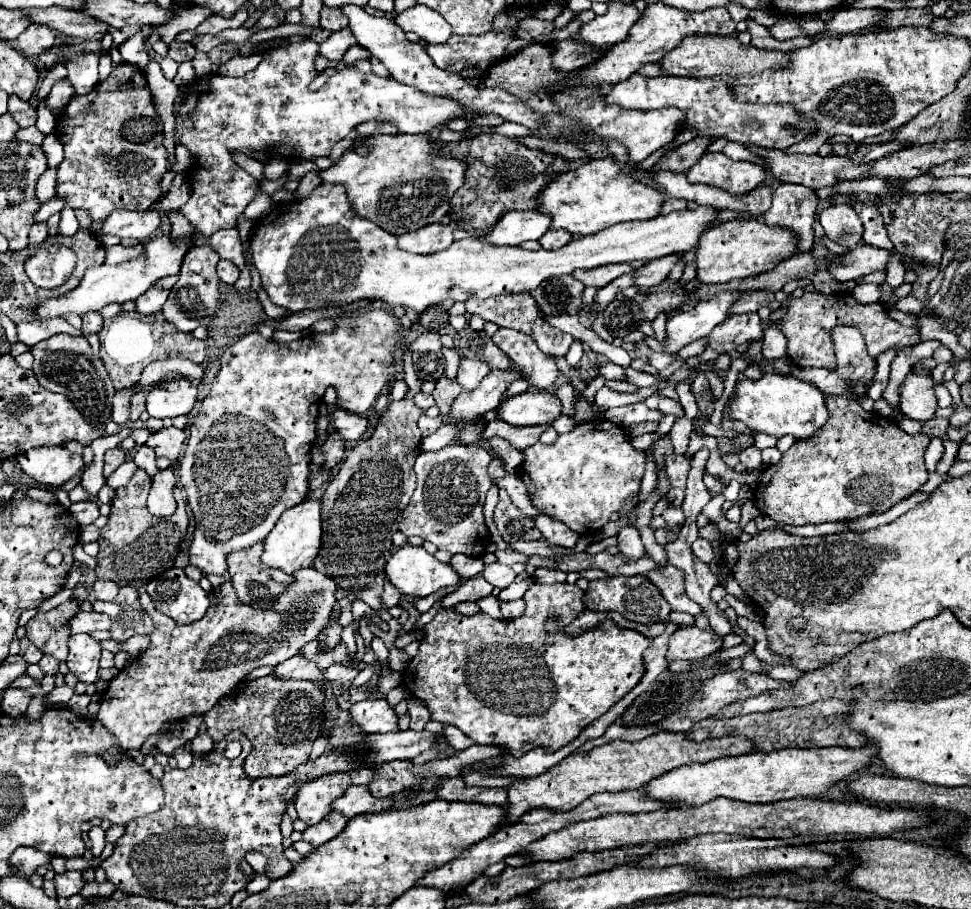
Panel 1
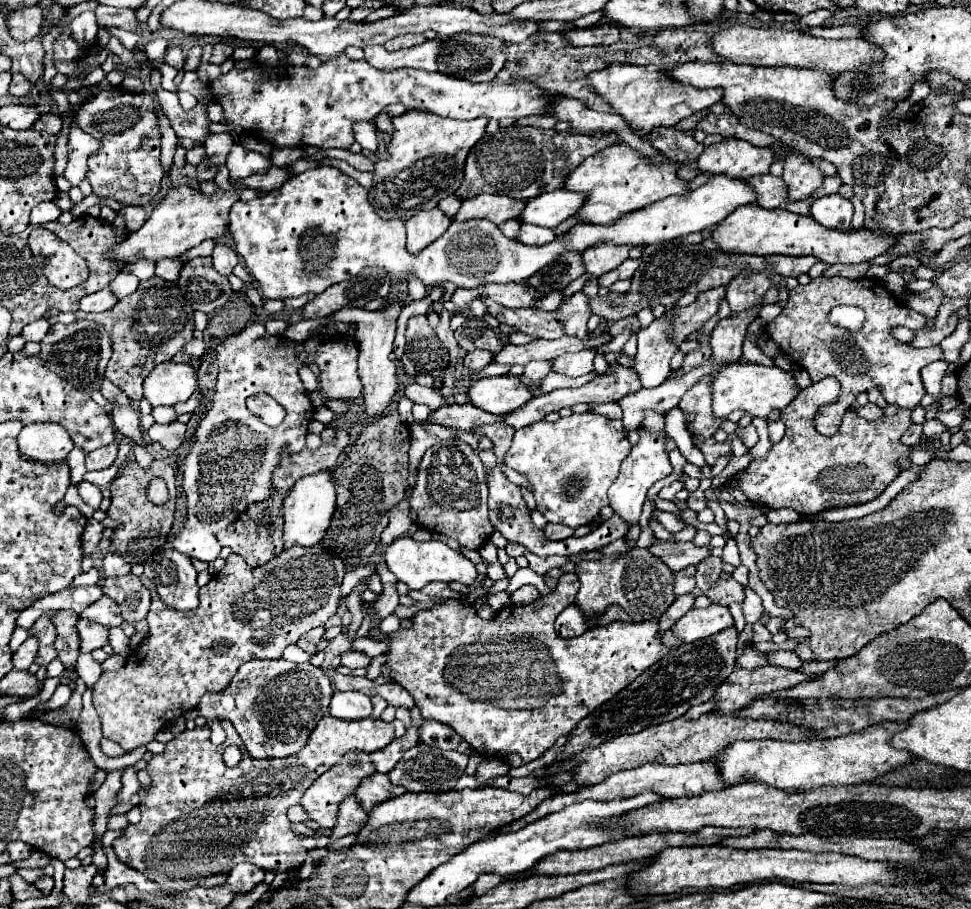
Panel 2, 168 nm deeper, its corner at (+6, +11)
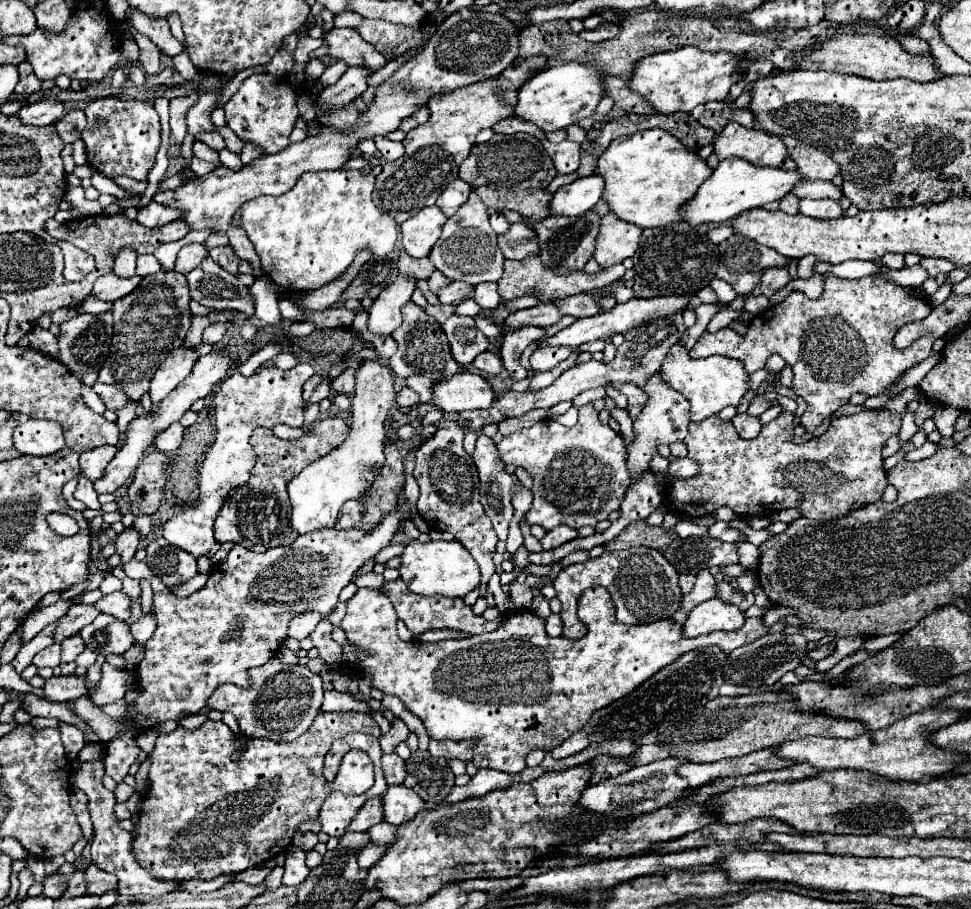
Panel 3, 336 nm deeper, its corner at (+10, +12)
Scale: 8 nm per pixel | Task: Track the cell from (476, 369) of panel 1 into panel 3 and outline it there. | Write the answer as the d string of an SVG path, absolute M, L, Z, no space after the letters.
M482 352L480 356L476 356L476 360L472 362L472 368L480 370L480 372L486 372L490 376L496 376L500 374L502 370L502 360L500 356L496 356L494 352Z

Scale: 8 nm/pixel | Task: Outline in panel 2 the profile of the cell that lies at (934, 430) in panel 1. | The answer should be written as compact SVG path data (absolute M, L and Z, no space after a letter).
M912 424L908 427L908 430L902 435L901 442L904 445L912 447L921 440L923 436L923 427L921 425Z

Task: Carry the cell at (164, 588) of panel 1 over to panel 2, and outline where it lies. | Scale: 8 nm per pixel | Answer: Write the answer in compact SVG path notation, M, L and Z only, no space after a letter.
M176 549L154 553L144 563L144 575L156 585L158 595L170 607L180 611L198 607L198 573L188 555L182 555Z

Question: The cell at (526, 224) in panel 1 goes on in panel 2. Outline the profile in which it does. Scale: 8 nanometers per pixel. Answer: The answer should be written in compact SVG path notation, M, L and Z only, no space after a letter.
M568 189L542 193L526 203L524 215L518 221L554 229L560 223L564 223L566 219L574 217L584 203L586 203L584 193L574 193Z

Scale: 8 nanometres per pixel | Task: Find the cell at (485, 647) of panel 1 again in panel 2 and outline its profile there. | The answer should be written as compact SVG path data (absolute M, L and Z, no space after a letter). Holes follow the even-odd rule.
M566 573L560 577L558 587L550 595L544 595L528 605L504 607L490 621L480 619L472 607L466 607L458 601L446 601L444 605L436 605L436 609L430 609L428 613L420 613L420 617L414 619L412 629L398 629L388 635L380 631L382 619L376 615L372 603L368 603L366 607L370 615L370 631L366 637L376 641L392 637L386 651L390 681L402 685L414 697L416 707L420 709L420 715L424 719L452 727L480 755L492 757L516 753L524 763L530 763L544 751L548 751L560 737L568 735L580 719L612 699L650 665L670 653L670 647L662 645L662 639L658 637L656 621L614 621L608 625L590 627L576 639L558 637L554 633L554 619L574 603L576 593L576 573ZM546 645L547 650L542 652L542 646Z

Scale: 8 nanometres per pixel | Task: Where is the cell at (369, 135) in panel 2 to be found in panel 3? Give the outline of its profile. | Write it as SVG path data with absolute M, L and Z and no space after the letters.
M374 136L372 140L376 142L376 148L378 148L378 152L382 154L382 158L384 158L386 162L398 160L398 158L404 154L404 146L402 146L400 142L390 142L390 140L386 140L384 136Z

